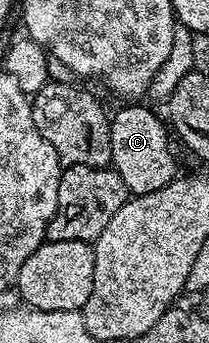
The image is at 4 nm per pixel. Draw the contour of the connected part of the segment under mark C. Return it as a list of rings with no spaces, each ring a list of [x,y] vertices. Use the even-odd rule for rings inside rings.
[[[128,103],[125,109],[120,109],[110,117],[110,147],[112,148],[111,168],[115,169],[116,174],[126,183],[129,194],[132,197],[149,195],[151,192],[158,191],[159,188],[166,187],[177,176],[176,157],[172,154],[172,145],[168,142],[170,129],[163,120],[159,121],[148,109],[142,109],[140,104]]]

